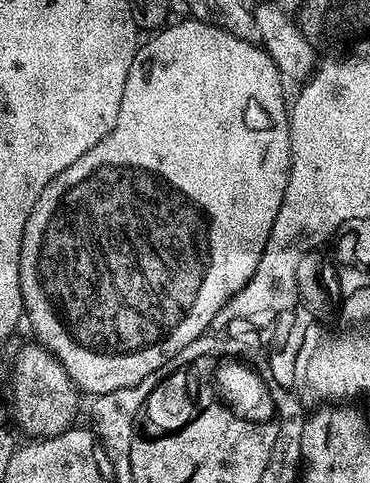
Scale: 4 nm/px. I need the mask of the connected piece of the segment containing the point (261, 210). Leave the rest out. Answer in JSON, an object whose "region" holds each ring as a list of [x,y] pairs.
{"region":[[[188,19],[188,20],[189,20],[189,21],[181,21],[181,22],[179,22],[179,23],[178,23],[178,25],[173,25],[173,26],[171,26],[171,25],[172,25],[172,24],[170,24],[170,25],[169,25],[169,26],[168,26],[168,27],[165,27],[165,28],[162,28],[162,29],[161,29],[161,30],[160,30],[160,31],[157,31],[157,32],[154,32],[154,33],[157,33],[157,34],[155,34],[155,35],[154,35],[154,37],[153,37],[153,38],[151,38],[151,39],[150,39],[150,41],[149,41],[149,42],[147,42],[147,43],[146,43],[146,45],[145,45],[145,42],[144,42],[144,44],[142,44],[142,45],[141,45],[141,46],[140,46],[140,48],[138,48],[138,50],[137,50],[137,54],[136,54],[136,55],[135,55],[135,59],[134,59],[134,60],[133,60],[133,66],[132,66],[132,67],[131,67],[131,71],[130,71],[130,72],[129,72],[129,78],[128,78],[128,79],[127,79],[127,87],[126,87],[126,88],[125,88],[125,91],[124,91],[124,95],[123,95],[123,103],[122,103],[122,104],[121,104],[121,107],[120,107],[120,109],[119,109],[119,119],[118,119],[118,120],[117,120],[117,122],[116,122],[116,123],[115,123],[115,127],[114,127],[114,128],[113,128],[113,130],[112,130],[112,131],[110,131],[110,133],[109,133],[109,134],[107,134],[107,135],[106,135],[106,137],[104,137],[104,138],[103,138],[103,140],[101,140],[101,141],[100,141],[100,142],[99,142],[99,143],[95,143],[95,144],[94,144],[94,145],[93,145],[93,146],[92,146],[92,147],[90,147],[90,149],[89,149],[89,150],[87,150],[87,151],[86,151],[86,153],[84,153],[84,154],[83,154],[83,155],[79,155],[79,159],[75,159],[75,163],[71,163],[71,167],[67,167],[67,168],[66,168],[66,169],[65,169],[65,170],[64,170],[64,171],[62,171],[62,173],[60,173],[60,175],[58,175],[58,177],[57,177],[57,178],[56,178],[56,179],[54,179],[54,180],[53,180],[53,182],[52,182],[52,183],[51,183],[51,184],[50,184],[50,185],[49,185],[49,186],[47,186],[47,188],[45,188],[45,190],[44,190],[44,191],[43,191],[43,195],[41,195],[41,196],[40,196],[40,197],[39,197],[39,199],[38,199],[38,200],[37,200],[37,203],[36,203],[36,205],[35,205],[35,207],[34,207],[34,208],[33,208],[33,211],[32,211],[32,213],[31,213],[31,219],[30,219],[30,220],[29,220],[29,222],[28,222],[28,223],[27,223],[27,227],[26,227],[26,228],[25,228],[25,234],[24,234],[24,235],[23,235],[23,247],[22,247],[22,248],[21,248],[21,294],[22,294],[22,295],[23,295],[23,299],[24,299],[24,300],[25,300],[25,313],[26,313],[26,314],[27,314],[27,321],[30,321],[30,323],[31,323],[31,324],[33,324],[33,329],[34,329],[34,331],[35,331],[35,332],[37,332],[37,337],[36,337],[36,340],[37,340],[37,341],[38,341],[38,342],[40,342],[40,344],[42,344],[42,345],[44,345],[44,346],[45,346],[45,348],[46,348],[46,349],[50,349],[50,351],[51,351],[51,352],[52,352],[52,353],[53,353],[53,354],[54,354],[54,355],[55,355],[55,356],[57,356],[57,357],[58,357],[58,358],[59,358],[59,359],[60,359],[60,361],[61,361],[61,362],[62,362],[62,363],[63,363],[63,365],[64,365],[64,367],[65,367],[65,369],[66,369],[66,370],[68,370],[68,372],[69,372],[69,377],[70,377],[70,378],[72,378],[72,380],[73,380],[73,383],[74,383],[74,385],[76,385],[76,386],[77,386],[77,388],[78,388],[78,390],[81,390],[81,391],[84,391],[84,392],[85,392],[85,389],[86,389],[86,391],[87,391],[87,392],[89,392],[89,393],[98,393],[98,395],[104,395],[104,394],[107,394],[107,393],[110,393],[110,392],[111,392],[111,391],[119,391],[119,390],[120,390],[120,389],[122,389],[122,388],[123,388],[123,387],[131,387],[131,386],[132,386],[132,385],[138,385],[138,384],[139,384],[139,382],[141,382],[141,381],[142,381],[142,380],[143,380],[143,379],[147,379],[147,375],[151,375],[151,374],[152,374],[152,373],[157,373],[157,372],[158,372],[158,371],[160,371],[160,369],[162,369],[162,367],[164,367],[164,365],[165,365],[165,364],[167,364],[167,362],[169,362],[169,361],[170,361],[170,359],[172,359],[172,358],[173,358],[173,357],[177,357],[177,356],[178,356],[178,355],[179,355],[179,351],[183,351],[183,347],[187,347],[187,346],[188,346],[188,345],[190,345],[190,344],[191,344],[191,343],[192,343],[192,342],[193,342],[193,341],[199,341],[199,340],[202,340],[202,338],[204,338],[204,337],[205,337],[205,336],[206,336],[206,334],[205,334],[205,328],[207,328],[207,327],[208,327],[208,329],[209,329],[209,328],[210,328],[210,326],[212,326],[212,325],[213,325],[213,324],[214,324],[214,321],[216,321],[216,320],[217,320],[217,318],[218,318],[218,316],[219,316],[219,314],[220,314],[220,313],[221,313],[221,312],[222,312],[222,310],[224,310],[224,308],[225,308],[225,304],[227,304],[227,302],[228,302],[228,301],[229,301],[229,298],[231,298],[231,297],[233,297],[233,296],[234,296],[234,295],[236,295],[236,294],[237,294],[237,292],[239,292],[239,290],[241,290],[241,288],[243,288],[243,287],[244,287],[244,286],[245,286],[245,285],[246,285],[246,284],[247,284],[247,282],[248,282],[248,281],[250,281],[250,280],[251,280],[251,279],[252,279],[252,277],[253,277],[253,276],[254,276],[254,275],[255,275],[255,273],[256,273],[256,271],[257,271],[257,268],[258,268],[258,267],[259,267],[259,263],[260,263],[260,262],[261,262],[261,256],[262,256],[262,255],[263,255],[263,253],[264,253],[264,251],[265,251],[265,248],[266,248],[266,247],[267,247],[267,239],[268,239],[268,238],[269,238],[269,236],[270,236],[270,235],[271,235],[271,227],[272,227],[272,226],[273,226],[273,224],[274,224],[274,223],[275,223],[275,219],[276,219],[276,218],[277,218],[277,216],[278,216],[278,215],[279,215],[279,207],[283,207],[283,199],[284,199],[284,198],[285,198],[285,192],[286,192],[286,191],[287,191],[287,183],[288,183],[288,182],[289,182],[289,166],[290,166],[290,164],[291,164],[291,113],[290,113],[290,110],[289,110],[289,109],[288,109],[288,108],[287,108],[287,101],[286,101],[286,105],[285,105],[285,87],[287,87],[287,85],[286,85],[286,82],[285,82],[285,81],[284,81],[284,80],[283,80],[283,78],[282,78],[282,75],[281,75],[281,73],[280,73],[280,71],[278,71],[278,69],[277,69],[277,67],[276,67],[276,65],[275,65],[275,63],[274,63],[274,62],[273,62],[273,61],[272,61],[272,59],[271,59],[271,58],[270,58],[270,57],[269,57],[269,55],[268,55],[268,54],[267,54],[267,53],[266,53],[266,52],[265,52],[265,50],[264,50],[264,49],[263,49],[263,48],[262,48],[262,46],[261,46],[261,45],[260,45],[260,44],[257,44],[257,43],[254,43],[254,42],[253,42],[253,41],[252,41],[252,40],[249,40],[249,39],[246,39],[246,38],[244,38],[244,37],[237,37],[237,36],[236,36],[236,35],[235,35],[235,34],[233,34],[233,33],[228,33],[228,32],[227,32],[227,31],[226,31],[226,29],[222,29],[222,28],[221,28],[221,26],[219,26],[219,25],[215,25],[215,24],[212,24],[212,23],[210,23],[210,22],[208,22],[208,21],[206,21],[206,20],[204,20],[204,19]]]}

